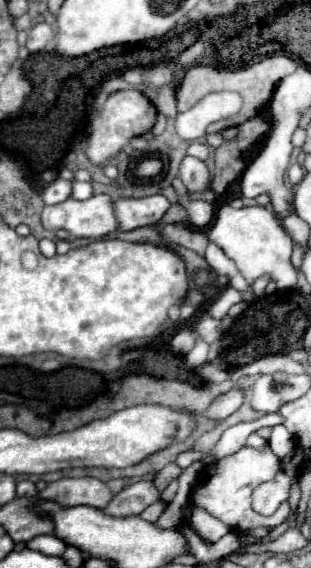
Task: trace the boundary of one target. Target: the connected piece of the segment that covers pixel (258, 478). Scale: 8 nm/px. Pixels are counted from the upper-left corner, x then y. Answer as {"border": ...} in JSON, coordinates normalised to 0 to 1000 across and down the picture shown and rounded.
{"border":[[[781,787],[768,790],[756,801],[698,812],[691,819],[659,826],[659,843],[640,843],[621,861],[614,861],[614,886],[633,893],[653,893],[659,900],[672,900],[685,910],[711,914],[717,921],[730,921],[749,935],[794,935],[833,924],[859,924],[859,928],[891,928],[897,921],[910,921],[929,907],[929,886],[910,886],[904,896],[891,900],[891,907],[878,910],[846,910],[833,903],[814,900],[807,893],[807,868],[826,854],[871,847],[891,833],[904,829],[904,812],[897,805],[871,794],[871,787],[846,787],[846,790],[814,790],[814,787]]]}

